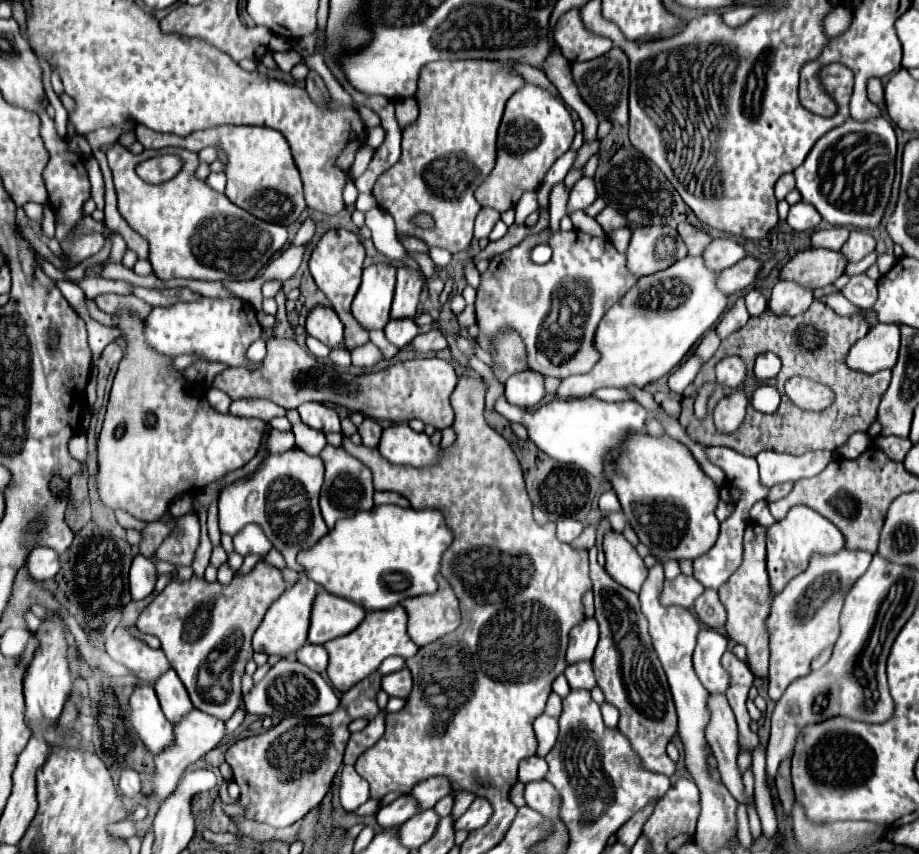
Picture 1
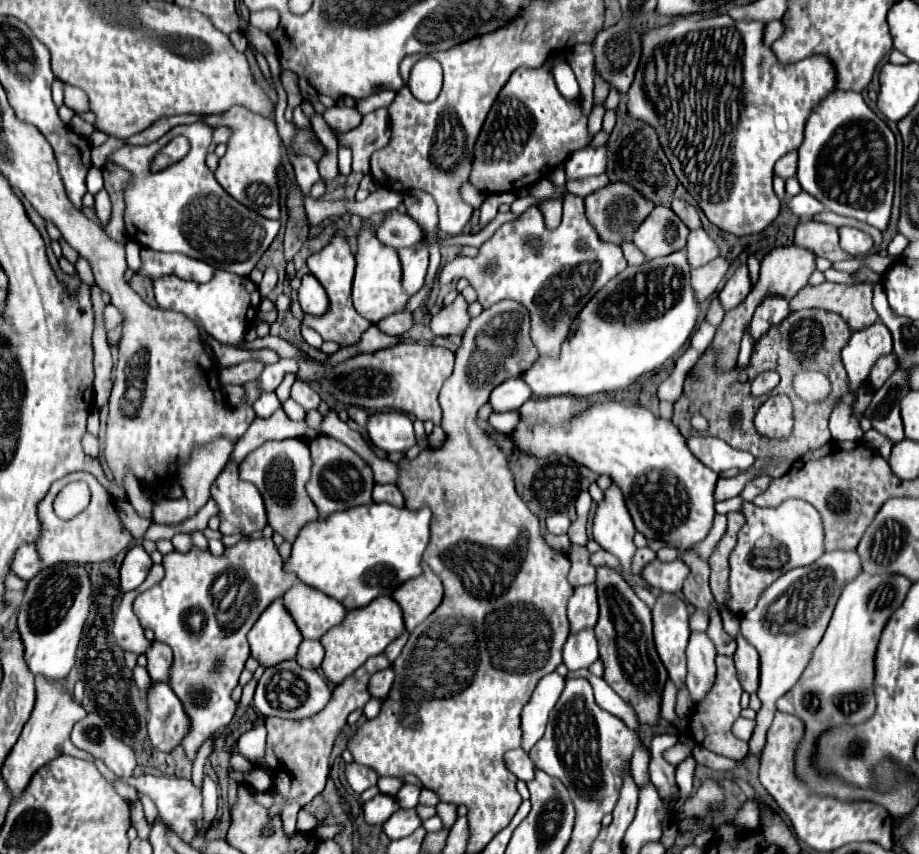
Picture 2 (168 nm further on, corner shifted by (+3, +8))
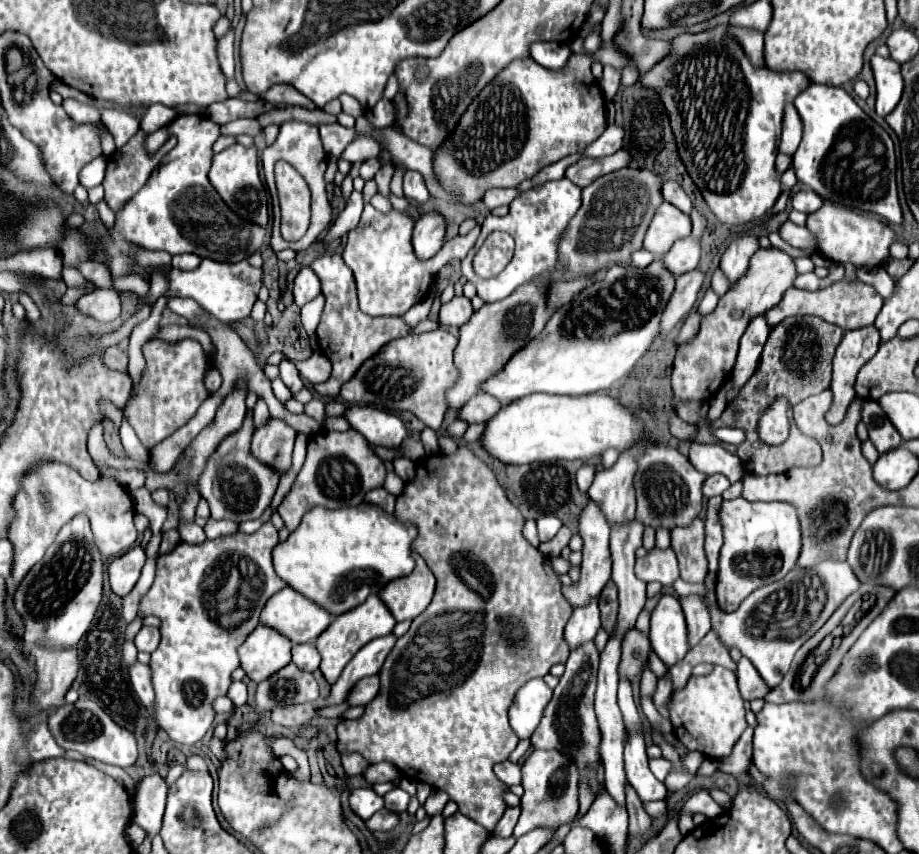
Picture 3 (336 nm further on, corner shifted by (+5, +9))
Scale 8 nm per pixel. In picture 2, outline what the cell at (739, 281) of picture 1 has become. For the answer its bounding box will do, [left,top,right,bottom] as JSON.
[692,257,728,301]

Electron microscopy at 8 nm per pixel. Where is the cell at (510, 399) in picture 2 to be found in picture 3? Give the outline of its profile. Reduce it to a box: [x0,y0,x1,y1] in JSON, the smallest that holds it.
[458,394,502,424]

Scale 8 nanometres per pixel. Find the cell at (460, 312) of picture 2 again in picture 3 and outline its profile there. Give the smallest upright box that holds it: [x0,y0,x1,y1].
[440,296,472,328]

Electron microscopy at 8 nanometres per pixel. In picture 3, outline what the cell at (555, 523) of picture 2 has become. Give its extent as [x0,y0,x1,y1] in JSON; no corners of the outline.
[536,514,562,542]

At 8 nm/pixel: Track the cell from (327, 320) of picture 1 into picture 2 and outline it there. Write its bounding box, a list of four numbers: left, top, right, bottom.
[298,273,328,315]

